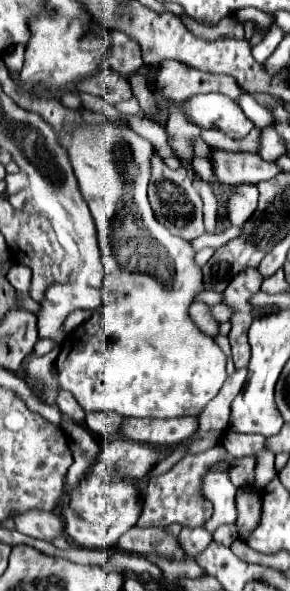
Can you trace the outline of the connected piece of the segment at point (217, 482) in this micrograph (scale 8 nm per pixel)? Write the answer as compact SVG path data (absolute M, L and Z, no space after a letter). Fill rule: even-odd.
M209 474L203 484L203 494L215 504L213 518L207 524L209 530L215 530L221 524L235 524L237 506L235 506L237 488L231 484L227 474Z

